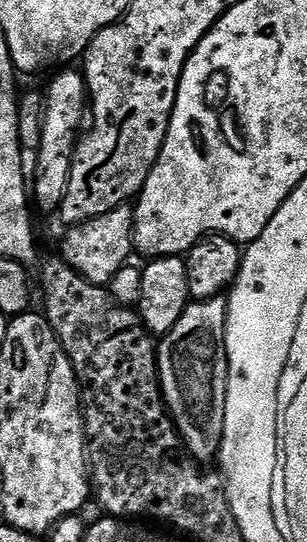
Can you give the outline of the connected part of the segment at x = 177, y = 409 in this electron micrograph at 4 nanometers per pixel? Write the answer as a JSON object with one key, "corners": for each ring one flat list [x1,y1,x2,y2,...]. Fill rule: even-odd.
{"corners":[[225,295,213,296,211,300,196,300,187,304,180,322,157,341,158,384,162,388,162,400,174,421,174,429,187,452,199,462,212,461,219,455,224,434,224,406,228,386,228,354,226,353,226,305]]}

